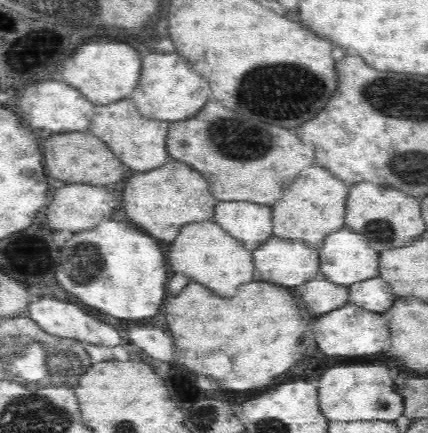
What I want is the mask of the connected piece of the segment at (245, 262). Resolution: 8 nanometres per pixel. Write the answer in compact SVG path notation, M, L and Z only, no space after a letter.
M213 220L183 225L180 231L178 231L176 239L171 242L168 261L170 261L170 269L172 269L174 273L184 273L184 275L188 275L188 277L194 275L196 281L200 281L200 283L212 287L212 289L216 291L216 295L222 295L222 297L234 297L236 287L254 281L254 275L252 275L252 273L254 273L253 252L248 251L240 240L232 237Z

